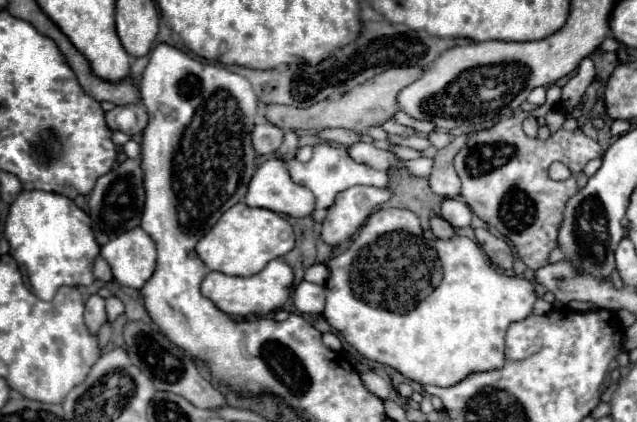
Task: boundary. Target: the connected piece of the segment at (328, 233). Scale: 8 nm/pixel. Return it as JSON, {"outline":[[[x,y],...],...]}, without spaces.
{"outline":[[[348,187],[346,191],[338,193],[334,207],[328,209],[328,215],[322,223],[322,239],[330,245],[344,243],[360,229],[366,217],[382,203],[390,199],[388,189],[378,187]]]}

